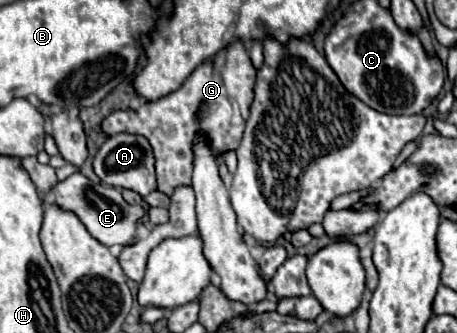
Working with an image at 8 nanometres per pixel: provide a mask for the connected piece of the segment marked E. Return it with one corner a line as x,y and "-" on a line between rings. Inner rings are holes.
75,173
71,177
67,177
65,181
57,183
57,187
53,189
53,197
57,201
57,205
61,209
73,211
79,221
87,227
87,231
103,245
111,247
111,245
133,245
135,243
135,233
137,227
141,225
141,219
145,215
151,215
151,207
145,209
143,205
129,205
123,197
121,197
121,189
117,187
109,187
109,185
101,185
101,183
93,183
91,179
87,179
81,173

